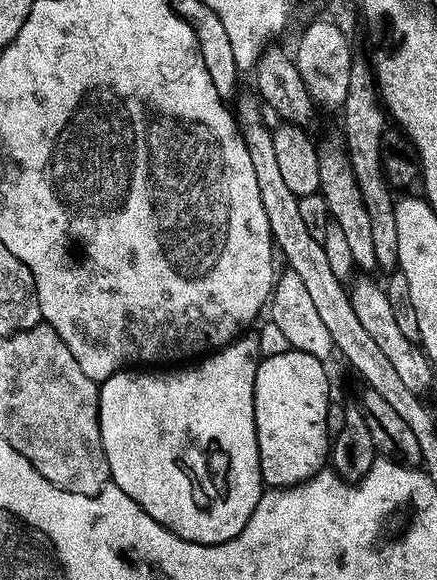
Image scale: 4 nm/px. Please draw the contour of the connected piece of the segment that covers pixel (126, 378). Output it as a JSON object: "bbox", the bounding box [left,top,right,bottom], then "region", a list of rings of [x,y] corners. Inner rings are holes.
{"bbox":[99,336,265,545],"region":[[[240,336],[230,345],[222,346],[218,351],[204,356],[202,360],[195,363],[200,363],[200,365],[195,365],[192,369],[183,369],[180,373],[120,371],[112,377],[106,377],[99,385],[99,430],[101,431],[103,450],[109,463],[111,481],[118,489],[125,491],[125,495],[129,495],[129,499],[138,503],[150,517],[157,519],[157,523],[161,523],[166,529],[173,531],[178,537],[186,541],[202,541],[217,545],[232,541],[249,523],[257,503],[263,498],[265,492],[261,467],[259,466],[257,431],[255,430],[255,367],[260,353],[258,343],[247,336]]]}

